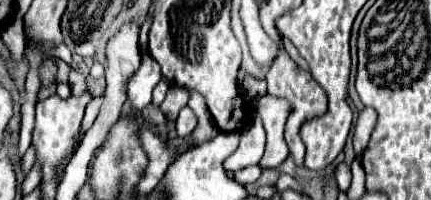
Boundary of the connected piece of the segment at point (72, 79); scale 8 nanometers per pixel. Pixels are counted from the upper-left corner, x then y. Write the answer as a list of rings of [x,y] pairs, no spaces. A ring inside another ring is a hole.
[[[70,73],[68,83],[70,83],[72,93],[76,93],[76,95],[80,95],[80,91],[86,91],[86,89],[88,89],[88,87],[86,87],[86,77],[80,75],[80,73]]]

